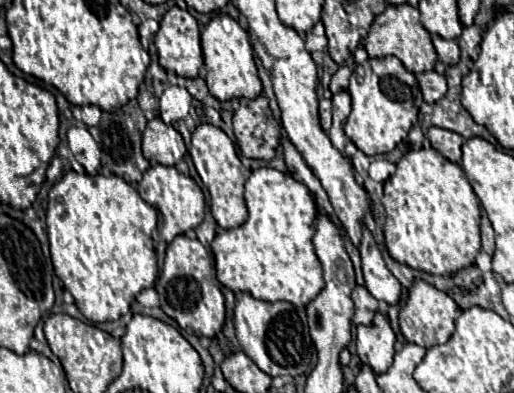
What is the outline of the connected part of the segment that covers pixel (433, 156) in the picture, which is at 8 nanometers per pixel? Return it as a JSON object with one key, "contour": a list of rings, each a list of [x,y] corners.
{"contour":[[[434,148],[416,150],[402,156],[396,164],[396,172],[384,184],[384,210],[386,210],[386,246],[390,256],[414,270],[452,276],[462,268],[474,264],[480,244],[480,202],[474,194],[464,170],[458,164],[446,160]]]}

